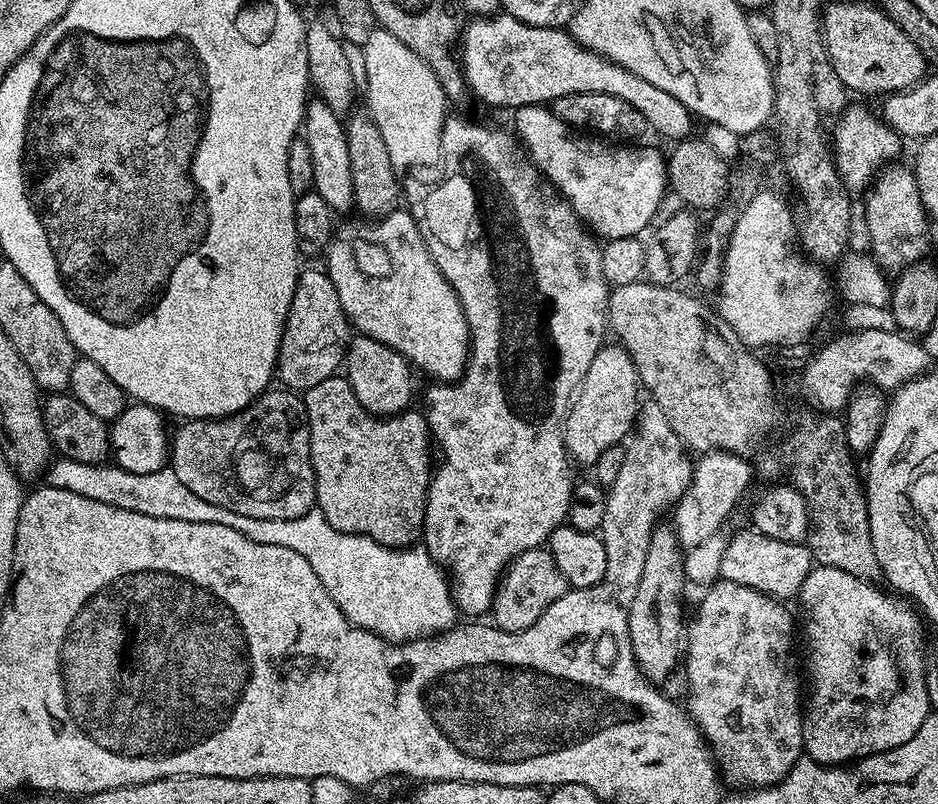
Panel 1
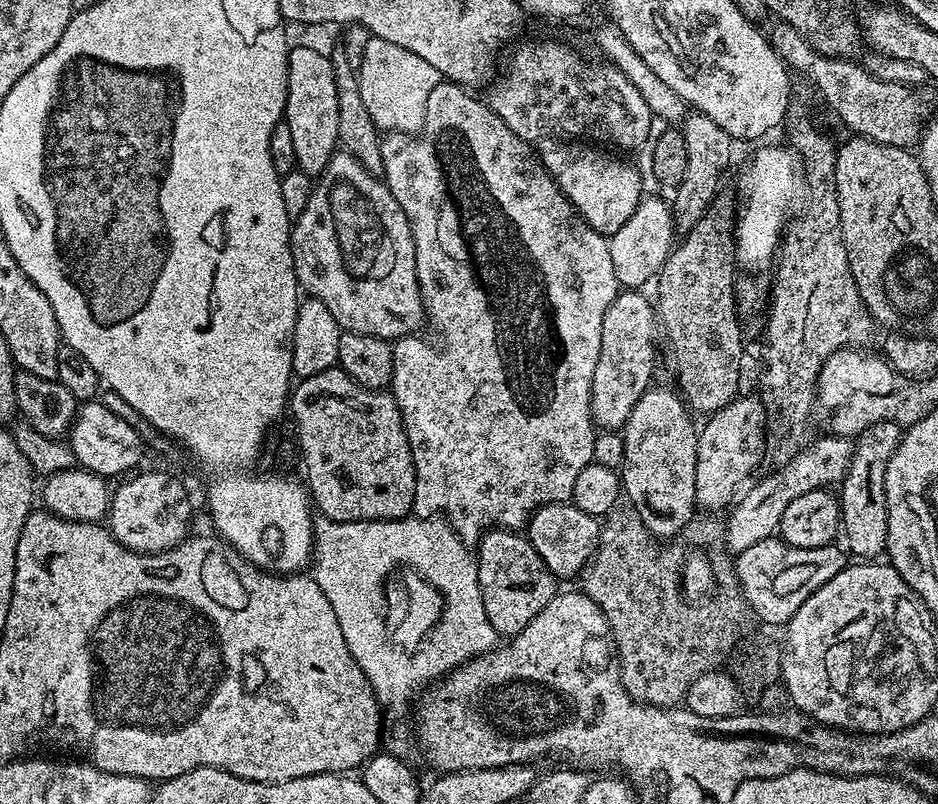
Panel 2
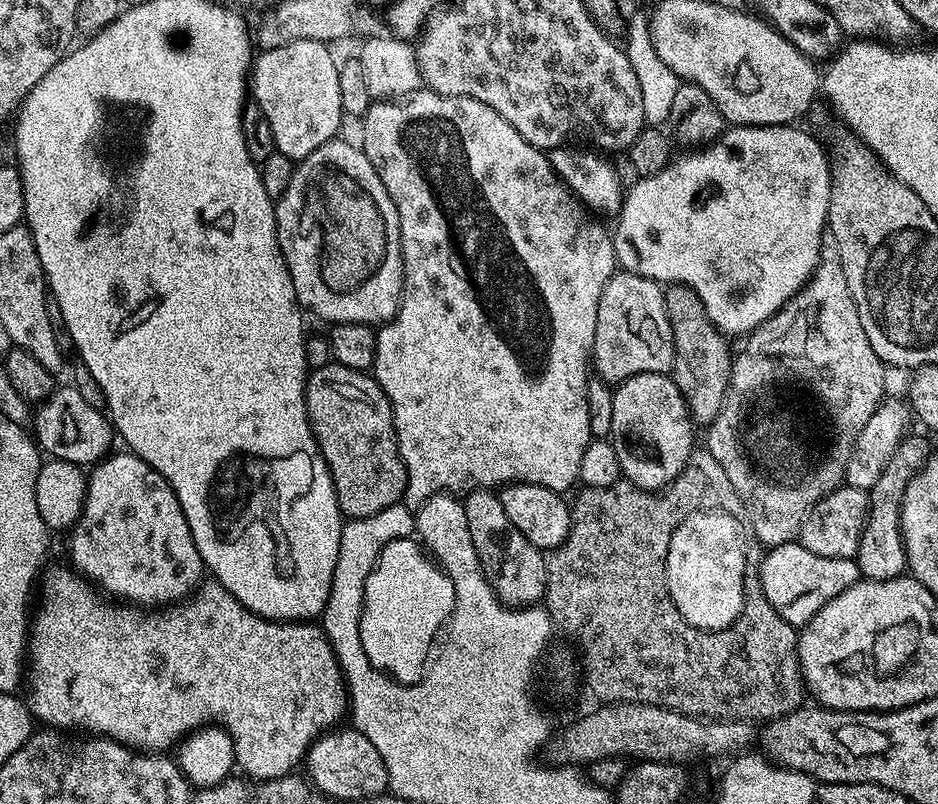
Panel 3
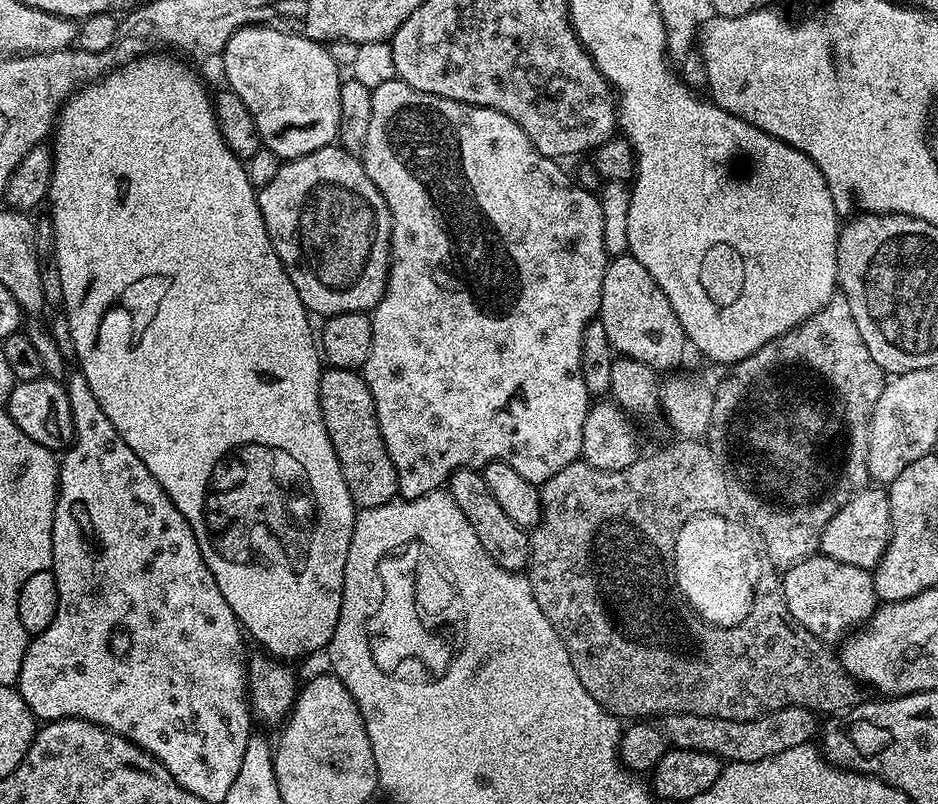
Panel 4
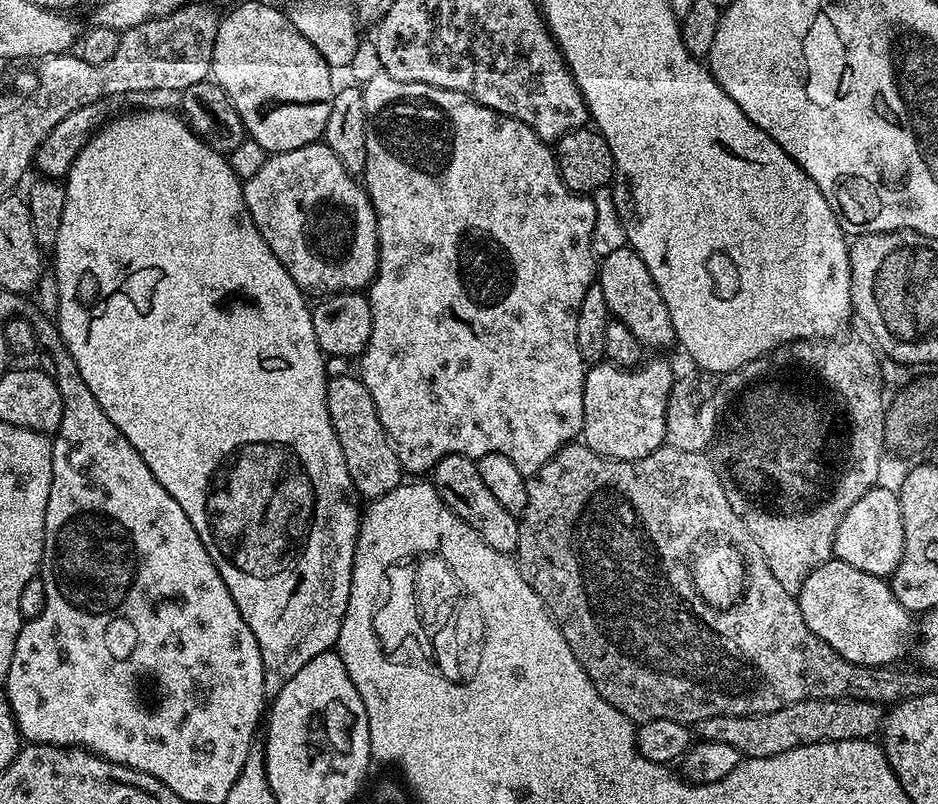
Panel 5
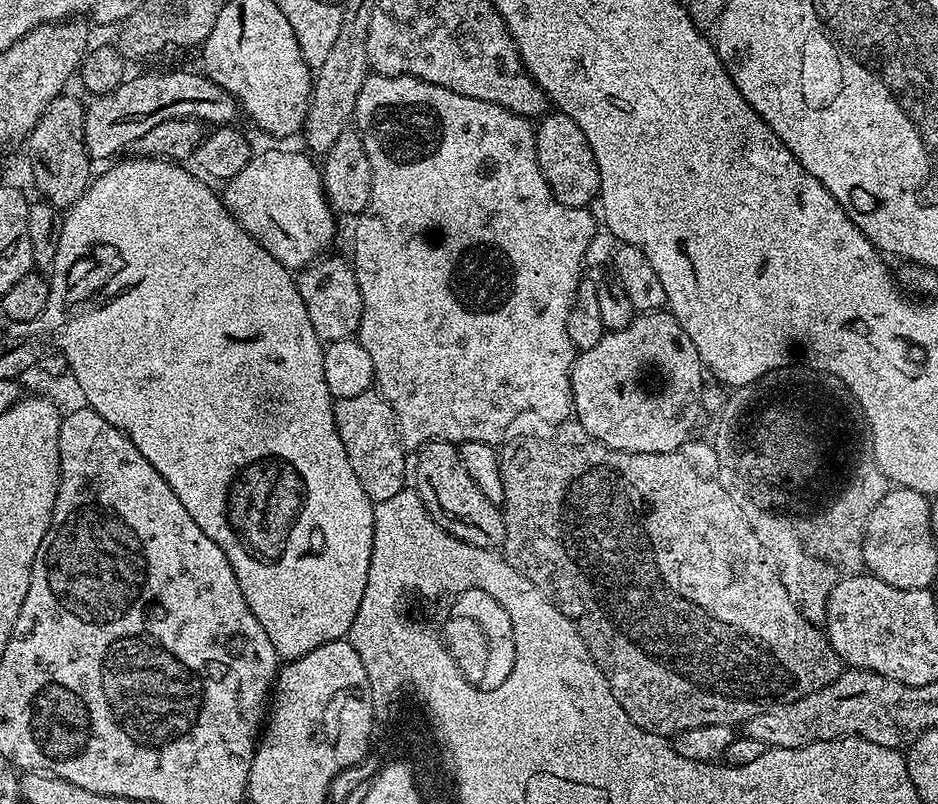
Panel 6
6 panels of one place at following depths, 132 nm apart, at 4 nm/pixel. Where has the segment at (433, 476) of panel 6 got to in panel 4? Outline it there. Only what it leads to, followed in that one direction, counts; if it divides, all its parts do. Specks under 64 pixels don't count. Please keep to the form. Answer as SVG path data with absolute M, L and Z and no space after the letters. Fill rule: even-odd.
M459 468L452 473L446 490L458 502L458 510L466 514L470 526L474 526L474 534L478 534L478 542L482 542L482 550L498 562L506 571L513 574L520 574L529 567L532 555L532 541L529 533L525 529L517 526L505 512L502 506L498 506L498 501L494 499L494 494L490 494L486 486L483 475L475 468ZM524 568L524 569L523 569Z

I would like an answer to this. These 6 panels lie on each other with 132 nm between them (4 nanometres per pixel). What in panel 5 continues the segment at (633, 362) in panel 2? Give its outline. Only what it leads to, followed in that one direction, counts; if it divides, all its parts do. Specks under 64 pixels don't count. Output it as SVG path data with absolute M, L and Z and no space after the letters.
M627 246L616 248L605 260L598 264L598 283L602 286L602 294L606 294L608 311L619 323L626 325L630 334L638 338L645 349L668 348L676 340L676 331L670 322L670 310L658 294L658 286L654 278L650 278L650 270L646 270L646 262L638 258L634 249Z

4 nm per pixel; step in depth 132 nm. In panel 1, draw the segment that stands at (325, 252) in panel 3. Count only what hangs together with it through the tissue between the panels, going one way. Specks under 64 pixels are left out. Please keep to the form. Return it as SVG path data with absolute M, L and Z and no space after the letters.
M395 210L375 222L357 219L346 221L341 228L339 225L333 231L326 249L326 271L341 299L349 325L357 333L393 348L410 361L413 369L421 368L426 375L432 376L428 378L433 381L459 380L468 364L468 323L450 282L446 282L442 270L438 270L434 258L428 252L417 217L407 210Z

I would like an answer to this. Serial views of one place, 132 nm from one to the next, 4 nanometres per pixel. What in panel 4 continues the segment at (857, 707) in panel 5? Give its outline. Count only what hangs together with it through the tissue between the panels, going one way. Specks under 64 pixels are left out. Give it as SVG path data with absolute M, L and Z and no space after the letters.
M783 708L767 712L757 720L727 720L685 712L673 712L665 715L663 720L662 731L671 747L714 754L721 761L734 764L758 762L762 758L782 754L782 750L794 750L794 746L809 743L818 732L817 717L808 708Z

